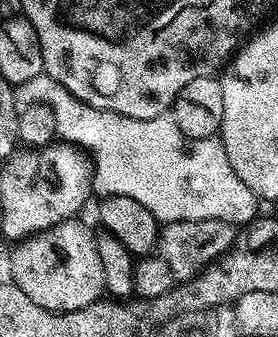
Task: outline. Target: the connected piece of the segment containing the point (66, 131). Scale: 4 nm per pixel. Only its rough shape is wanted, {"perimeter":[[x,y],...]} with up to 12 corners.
{"perimeter":[[44,74],[65,144],[89,148],[98,197],[166,224],[248,226],[258,198],[220,139],[186,140],[169,114],[92,108]]}

